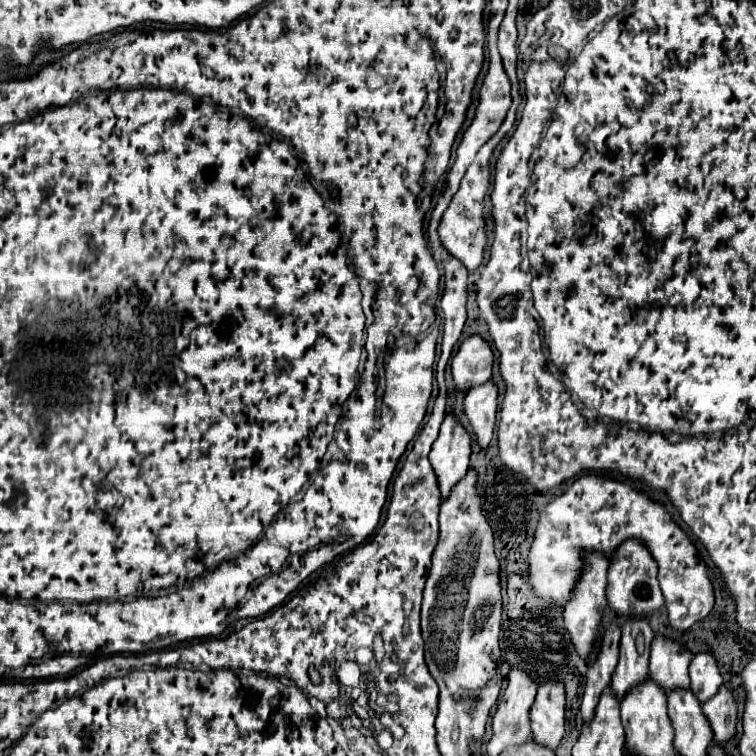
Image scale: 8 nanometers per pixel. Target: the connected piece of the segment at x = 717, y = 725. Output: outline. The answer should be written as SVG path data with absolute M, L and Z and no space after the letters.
M722 686L720 692L702 704L702 712L714 732L714 744L726 744L736 734L736 702L732 694Z

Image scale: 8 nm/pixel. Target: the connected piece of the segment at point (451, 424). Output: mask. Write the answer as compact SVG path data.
M446 416L440 428L440 436L430 450L430 464L438 478L442 502L450 496L450 490L466 476L470 452L472 446L468 432L458 424L456 418Z

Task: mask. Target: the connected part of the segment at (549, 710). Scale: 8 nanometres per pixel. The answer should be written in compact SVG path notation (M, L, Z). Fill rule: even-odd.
M546 682L538 688L530 710L532 740L538 746L556 750L564 738L564 686L560 682Z

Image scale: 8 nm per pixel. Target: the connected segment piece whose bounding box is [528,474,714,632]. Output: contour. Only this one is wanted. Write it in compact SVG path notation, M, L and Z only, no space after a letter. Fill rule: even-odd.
M594 474L580 476L562 496L542 510L528 554L530 590L554 608L566 608L574 584L582 578L582 554L600 552L612 560L616 548L632 538L644 542L652 558L658 562L658 582L666 600L670 626L678 632L686 632L698 620L706 618L714 606L714 592L706 566L698 560L698 550L690 538L672 522L662 504L650 500L638 488Z

